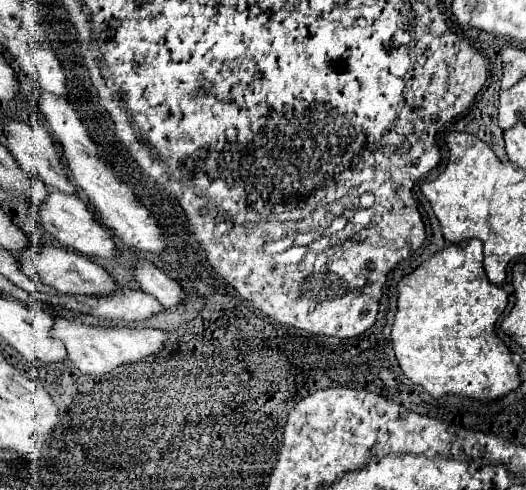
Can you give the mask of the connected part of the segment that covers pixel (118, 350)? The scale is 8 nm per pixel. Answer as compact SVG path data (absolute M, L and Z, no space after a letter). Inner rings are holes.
M56 319L52 337L64 341L68 349L68 359L86 375L106 375L118 369L122 363L140 363L146 357L156 357L168 343L168 335L160 329L134 329L134 327L92 327L74 323L68 319ZM124 359L124 361L122 361Z

